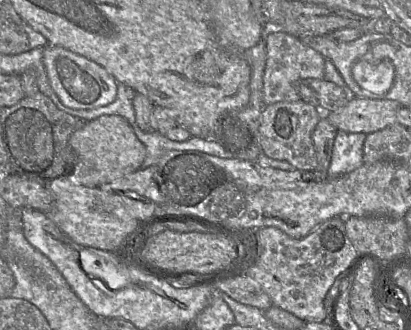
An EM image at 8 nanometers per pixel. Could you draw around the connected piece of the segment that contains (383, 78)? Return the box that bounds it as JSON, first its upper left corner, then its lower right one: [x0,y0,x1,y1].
[352,59,395,93]

